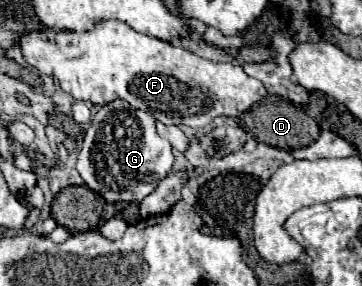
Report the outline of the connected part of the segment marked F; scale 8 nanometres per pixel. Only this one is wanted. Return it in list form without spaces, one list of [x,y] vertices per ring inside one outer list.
[[[102,19],[94,25],[94,29],[84,33],[54,31],[48,27],[26,31],[18,37],[18,45],[22,49],[24,59],[32,67],[36,67],[44,75],[58,79],[60,87],[74,99],[94,103],[100,107],[104,103],[112,103],[112,99],[124,99],[132,107],[148,111],[156,121],[162,121],[166,125],[204,127],[220,115],[238,117],[268,93],[258,79],[244,73],[240,63],[214,63],[208,59],[200,59],[198,55],[182,47],[174,47],[162,39],[136,33],[126,23],[114,19]]]

